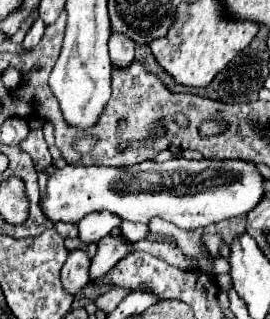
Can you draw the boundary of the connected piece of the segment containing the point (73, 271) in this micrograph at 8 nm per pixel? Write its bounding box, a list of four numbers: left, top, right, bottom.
[61,249,89,295]

